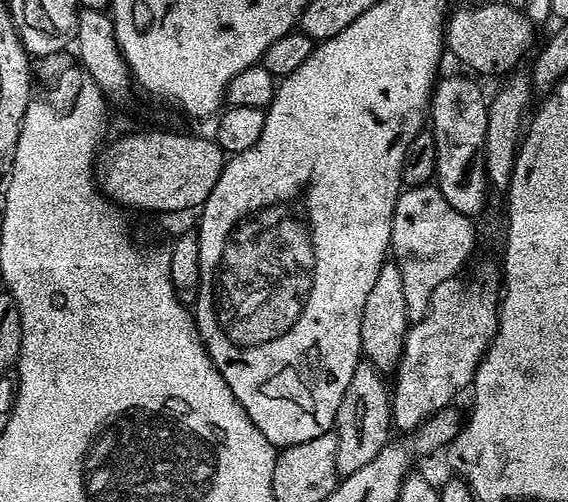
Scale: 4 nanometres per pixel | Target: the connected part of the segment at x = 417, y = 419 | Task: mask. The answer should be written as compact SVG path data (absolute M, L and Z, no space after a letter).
M487 262L475 278L467 283L458 277L445 280L433 288L425 316L412 321L403 338L399 364L393 371L394 384L390 387L391 420L394 429L410 432L438 410L446 410L459 393L475 381L475 372L487 345L499 331L501 305L501 270Z

